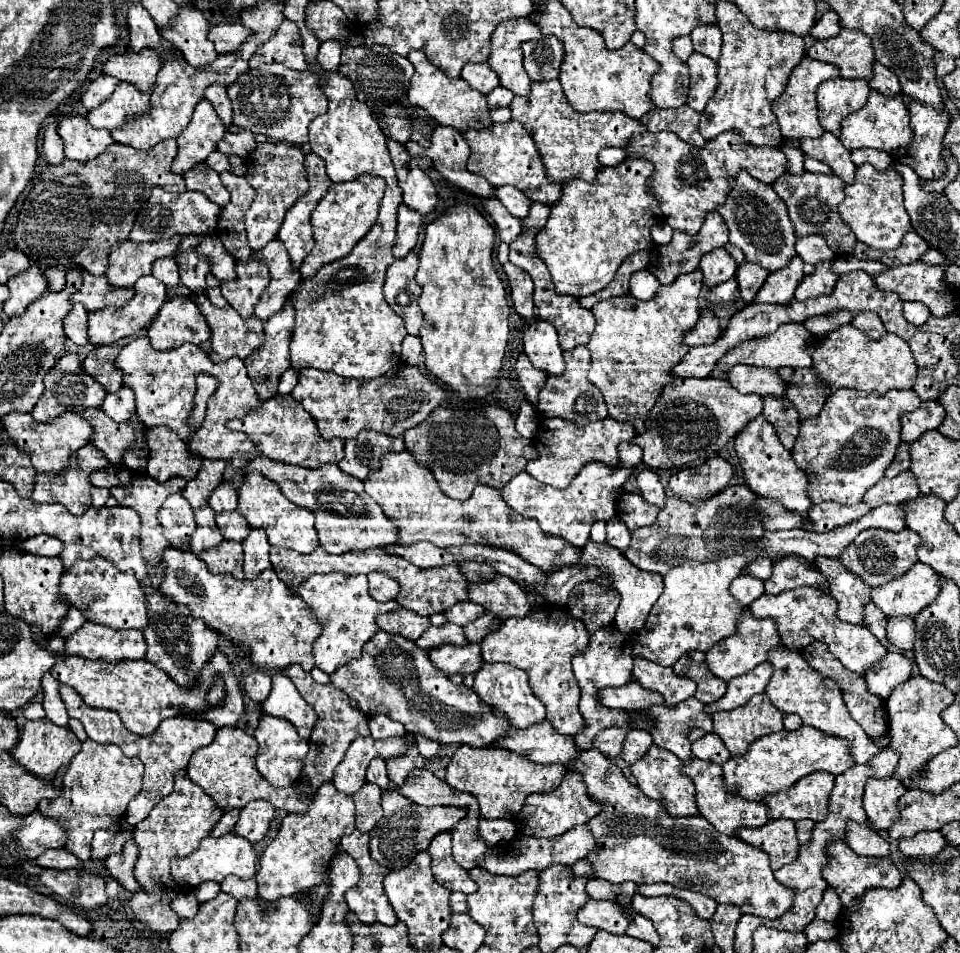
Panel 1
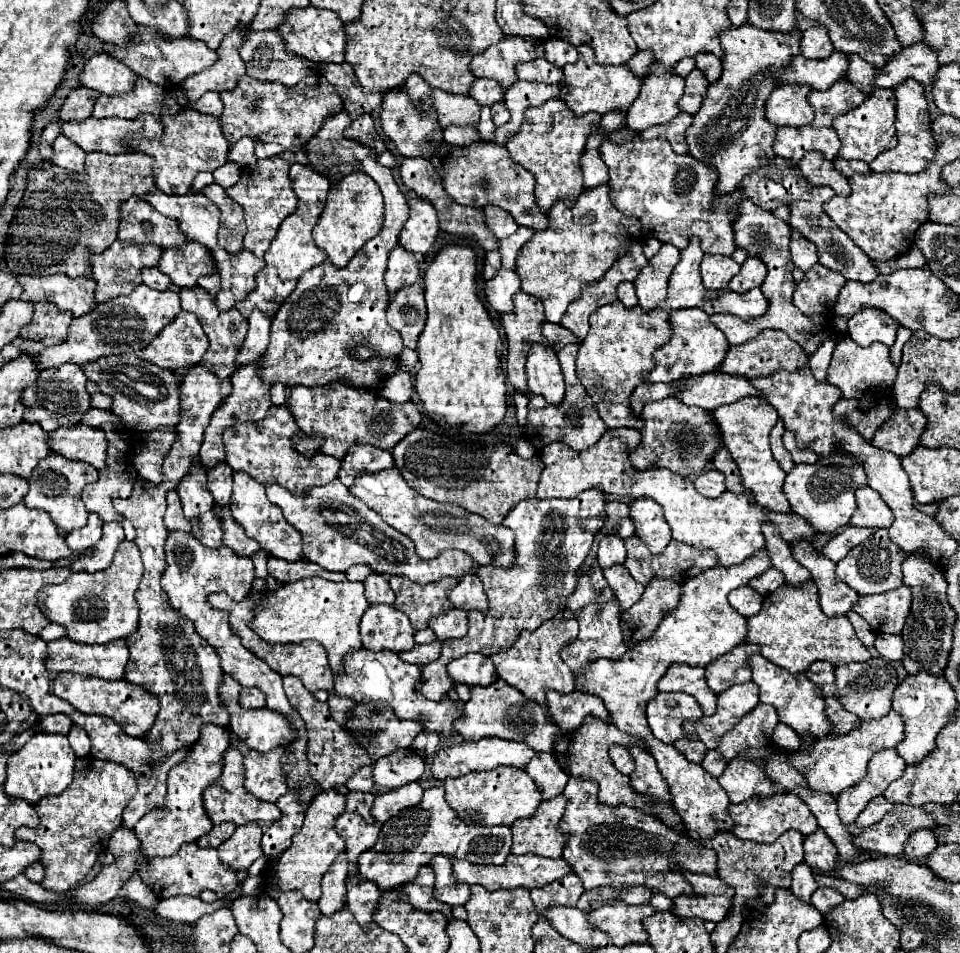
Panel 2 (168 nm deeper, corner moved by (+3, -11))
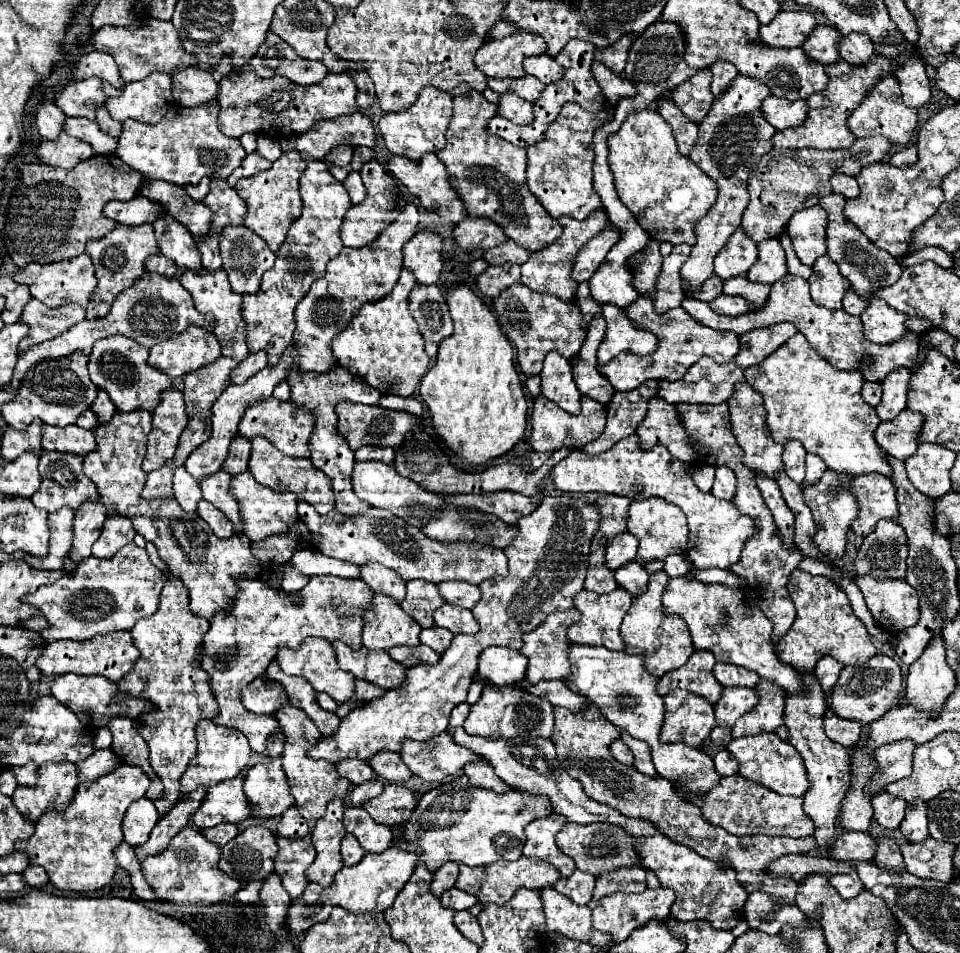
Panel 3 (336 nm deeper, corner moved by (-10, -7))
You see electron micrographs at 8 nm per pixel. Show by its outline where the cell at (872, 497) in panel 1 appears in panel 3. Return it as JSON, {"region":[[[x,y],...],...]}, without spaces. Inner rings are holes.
{"region":[[[861,474],[853,480],[853,492],[859,498],[859,516],[851,530],[867,536],[883,518],[899,518],[899,504],[891,480],[879,474]]]}

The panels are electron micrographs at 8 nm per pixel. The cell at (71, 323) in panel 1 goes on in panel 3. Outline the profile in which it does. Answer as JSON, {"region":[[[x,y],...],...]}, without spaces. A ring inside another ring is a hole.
{"region":[[[29,300],[23,310],[21,322],[29,324],[29,334],[21,340],[19,350],[29,348],[31,344],[41,344],[51,340],[63,332],[67,332],[73,324],[85,320],[85,310],[75,304],[63,304],[59,308],[49,308],[39,300]]]}

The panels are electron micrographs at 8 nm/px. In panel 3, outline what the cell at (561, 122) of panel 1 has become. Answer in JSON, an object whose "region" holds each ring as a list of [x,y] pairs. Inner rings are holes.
{"region":[[[567,102],[557,120],[553,120],[547,128],[547,134],[541,142],[525,148],[527,150],[527,186],[529,190],[535,194],[535,198],[539,198],[539,202],[543,204],[543,208],[553,216],[553,218],[559,218],[559,216],[571,216],[575,220],[583,220],[587,218],[595,208],[601,206],[601,200],[599,196],[595,196],[595,190],[593,190],[593,184],[591,184],[591,176],[587,176],[591,170],[591,160],[593,160],[593,150],[591,150],[591,140],[593,140],[593,134],[595,130],[605,124],[609,120],[609,110],[599,110],[599,112],[587,112],[583,110],[579,104],[575,102]]]}

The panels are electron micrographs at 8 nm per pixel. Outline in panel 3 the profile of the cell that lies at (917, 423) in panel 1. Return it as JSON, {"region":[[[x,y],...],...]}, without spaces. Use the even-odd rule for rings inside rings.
{"region":[[[905,408],[893,420],[881,422],[877,426],[877,432],[875,432],[877,444],[885,448],[887,454],[891,454],[893,458],[907,460],[909,456],[915,454],[919,446],[919,432],[923,428],[923,420],[925,418],[919,412]]]}

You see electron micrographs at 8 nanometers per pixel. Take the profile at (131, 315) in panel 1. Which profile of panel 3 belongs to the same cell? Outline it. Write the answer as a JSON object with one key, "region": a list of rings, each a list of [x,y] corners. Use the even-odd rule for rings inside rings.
{"region":[[[145,274],[135,286],[123,290],[115,298],[111,312],[105,318],[83,320],[83,322],[71,326],[71,330],[63,332],[63,336],[57,336],[53,340],[47,340],[43,344],[35,344],[35,346],[19,352],[19,360],[17,360],[17,366],[13,372],[13,384],[19,386],[21,380],[25,380],[27,372],[31,368],[35,368],[35,364],[41,364],[45,360],[63,358],[63,356],[69,356],[73,352],[89,354],[93,344],[101,338],[119,334],[119,336],[127,336],[127,338],[135,340],[137,344],[143,344],[145,348],[153,348],[153,346],[161,344],[163,340],[167,340],[169,336],[183,332],[191,324],[199,324],[207,330],[213,330],[213,326],[215,326],[211,316],[203,316],[195,310],[191,294],[181,286],[179,280],[175,280],[175,278],[169,280],[169,278],[159,276],[159,274]]]}

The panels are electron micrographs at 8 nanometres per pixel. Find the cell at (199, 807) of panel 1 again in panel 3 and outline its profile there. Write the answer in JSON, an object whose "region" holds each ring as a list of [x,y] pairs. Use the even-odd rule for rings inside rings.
{"region":[[[201,720],[197,724],[197,742],[199,742],[197,756],[191,762],[191,768],[187,768],[187,772],[181,778],[181,794],[179,794],[181,798],[179,798],[179,802],[183,802],[189,796],[189,792],[193,792],[197,788],[207,790],[207,788],[215,786],[217,782],[225,780],[225,778],[235,778],[247,766],[247,760],[249,760],[249,754],[251,754],[247,738],[239,730],[219,726],[213,720]]]}

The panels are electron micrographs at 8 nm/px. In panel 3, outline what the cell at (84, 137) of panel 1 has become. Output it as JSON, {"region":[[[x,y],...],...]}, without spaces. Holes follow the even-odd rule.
{"region":[[[67,132],[59,134],[57,140],[41,140],[37,148],[37,156],[43,164],[61,166],[61,168],[75,168],[81,160],[93,156],[93,148],[83,142],[71,138]]]}

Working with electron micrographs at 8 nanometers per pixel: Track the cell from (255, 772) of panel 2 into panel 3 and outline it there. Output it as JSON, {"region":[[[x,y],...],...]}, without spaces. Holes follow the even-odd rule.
{"region":[[[281,756],[271,758],[267,764],[251,766],[243,790],[253,804],[255,818],[281,816],[293,804],[289,780],[281,768]]]}

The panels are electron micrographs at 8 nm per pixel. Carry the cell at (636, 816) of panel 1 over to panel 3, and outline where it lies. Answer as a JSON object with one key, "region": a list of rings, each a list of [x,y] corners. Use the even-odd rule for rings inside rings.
{"region":[[[569,822],[559,834],[557,834],[559,848],[575,860],[575,866],[583,872],[589,872],[593,876],[601,876],[605,872],[615,872],[625,866],[643,866],[643,860],[633,846],[633,836],[623,828],[617,828],[615,824],[607,822],[593,822],[593,824],[573,824]]]}

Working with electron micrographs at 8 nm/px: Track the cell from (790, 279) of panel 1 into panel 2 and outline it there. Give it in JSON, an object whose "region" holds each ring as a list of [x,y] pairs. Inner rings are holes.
{"region":[[[752,288],[750,292],[736,294],[736,292],[724,292],[714,300],[702,302],[702,310],[710,316],[716,314],[732,314],[742,320],[754,320],[762,316],[768,308],[768,300],[760,292],[760,288]]]}

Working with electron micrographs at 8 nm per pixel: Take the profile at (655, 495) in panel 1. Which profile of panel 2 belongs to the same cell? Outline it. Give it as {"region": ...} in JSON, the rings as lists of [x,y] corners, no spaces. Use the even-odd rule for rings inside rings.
{"region":[[[636,498],[628,504],[628,508],[634,522],[634,536],[642,538],[652,554],[662,552],[672,540],[672,532],[658,502],[652,498]]]}

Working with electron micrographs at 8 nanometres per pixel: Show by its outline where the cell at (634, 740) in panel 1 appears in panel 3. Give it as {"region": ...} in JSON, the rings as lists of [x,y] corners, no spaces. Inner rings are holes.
{"region":[[[615,740],[615,742],[611,744],[611,754],[615,756],[615,760],[619,760],[619,762],[625,764],[625,766],[631,766],[631,764],[633,764],[633,754],[631,754],[631,750],[623,744],[623,740]]]}

